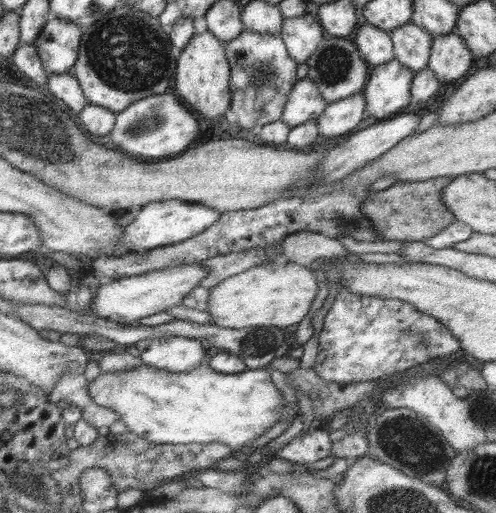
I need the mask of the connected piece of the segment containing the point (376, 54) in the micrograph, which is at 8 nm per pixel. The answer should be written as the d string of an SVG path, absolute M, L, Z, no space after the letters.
M362 23L353 32L351 40L366 64L378 67L378 65L394 59L389 32L371 23Z

